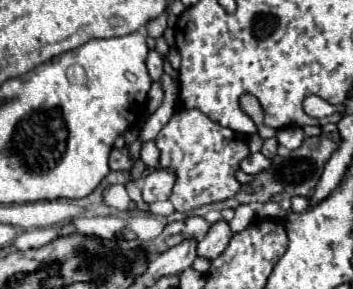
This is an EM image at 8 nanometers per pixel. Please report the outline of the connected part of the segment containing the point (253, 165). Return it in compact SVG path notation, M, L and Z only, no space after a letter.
M251 153L249 157L245 157L245 161L241 161L241 171L249 173L249 175L257 175L261 171L267 171L271 167L271 159L267 159L263 153Z

